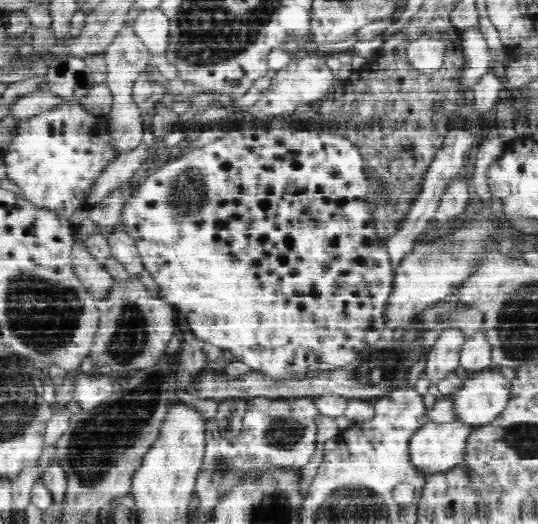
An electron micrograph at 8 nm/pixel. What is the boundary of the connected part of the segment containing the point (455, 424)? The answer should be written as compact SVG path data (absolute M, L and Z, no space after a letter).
M458 419L448 423L427 421L410 440L409 450L412 463L428 475L445 472L454 469L460 464L464 464L469 437L478 427L478 425L466 423Z

